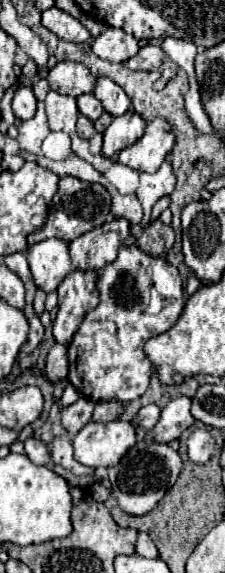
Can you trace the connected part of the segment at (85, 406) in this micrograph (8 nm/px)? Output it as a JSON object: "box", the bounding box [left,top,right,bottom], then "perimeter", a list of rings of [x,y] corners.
{"box":[62,397,94,435],"perimeter":[[[80,397],[76,403],[62,409],[62,425],[70,435],[76,435],[92,419],[94,403],[92,399]]]}

